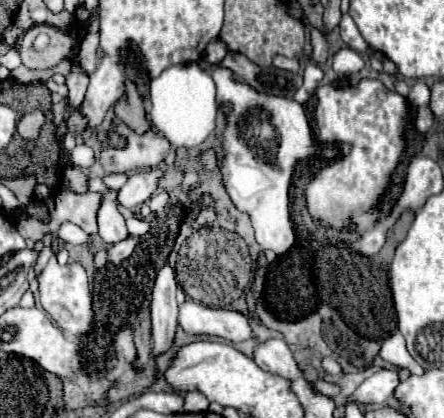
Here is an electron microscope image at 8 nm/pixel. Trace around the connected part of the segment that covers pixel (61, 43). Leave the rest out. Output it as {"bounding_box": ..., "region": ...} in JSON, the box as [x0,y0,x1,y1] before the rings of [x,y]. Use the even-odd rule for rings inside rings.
{"bounding_box":[20,24,78,70],"region":[[[40,24],[40,26],[32,26],[30,30],[26,30],[26,34],[22,36],[20,44],[24,46],[22,50],[22,64],[26,68],[36,68],[36,70],[44,70],[44,68],[54,68],[56,64],[60,64],[62,60],[72,56],[72,50],[78,46],[78,36],[70,30],[62,32],[54,26],[48,24]],[[40,32],[48,32],[48,36],[52,38],[50,46],[42,52],[34,52],[30,50],[32,40],[40,34]]]}

